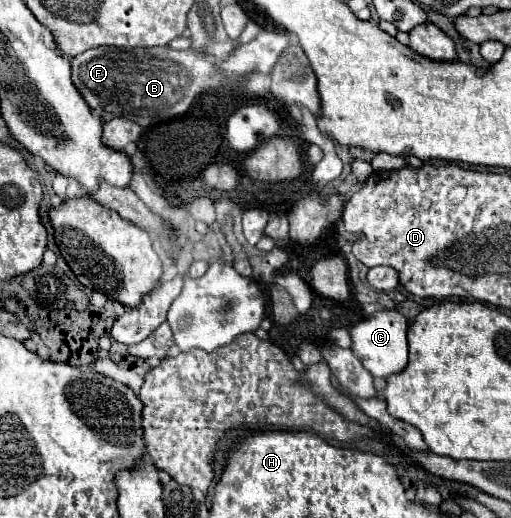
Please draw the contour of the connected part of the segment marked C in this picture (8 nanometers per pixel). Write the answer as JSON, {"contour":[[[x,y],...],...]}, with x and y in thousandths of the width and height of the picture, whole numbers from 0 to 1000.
{"contour":[[[742,600],[738,608],[710,616],[683,631],[691,654],[691,681],[710,697],[710,708],[730,728],[761,728],[785,720],[796,708],[796,635],[800,620],[777,600]]]}

